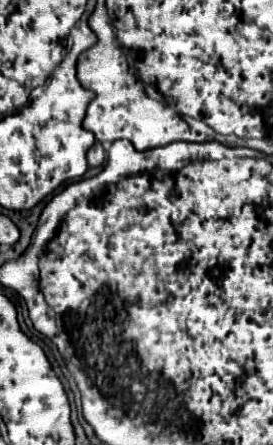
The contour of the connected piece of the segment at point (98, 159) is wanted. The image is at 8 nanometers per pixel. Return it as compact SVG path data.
M95 142L87 150L87 162L89 162L89 166L101 166L105 162L105 150L103 150L101 142Z

